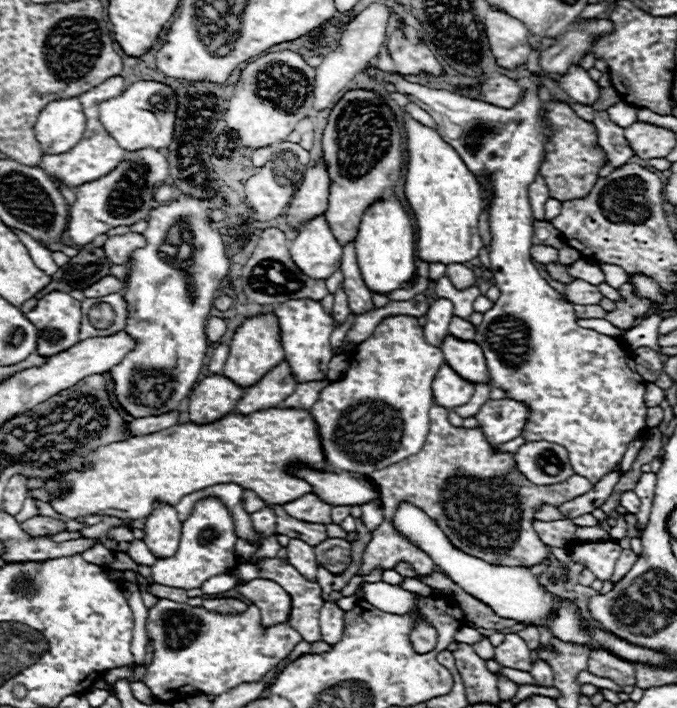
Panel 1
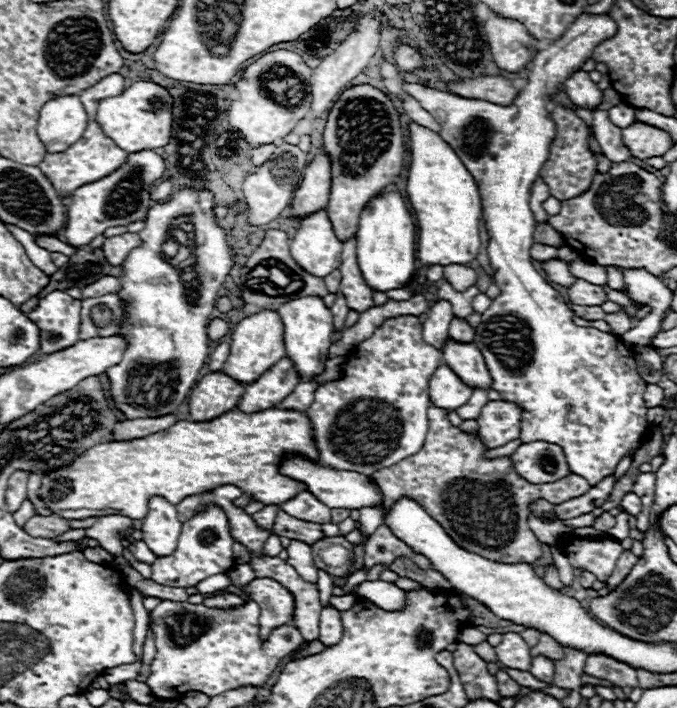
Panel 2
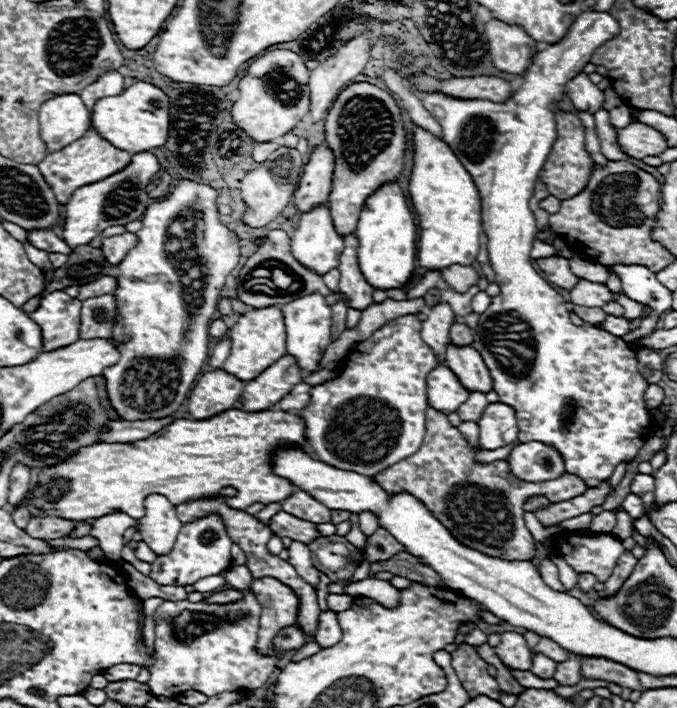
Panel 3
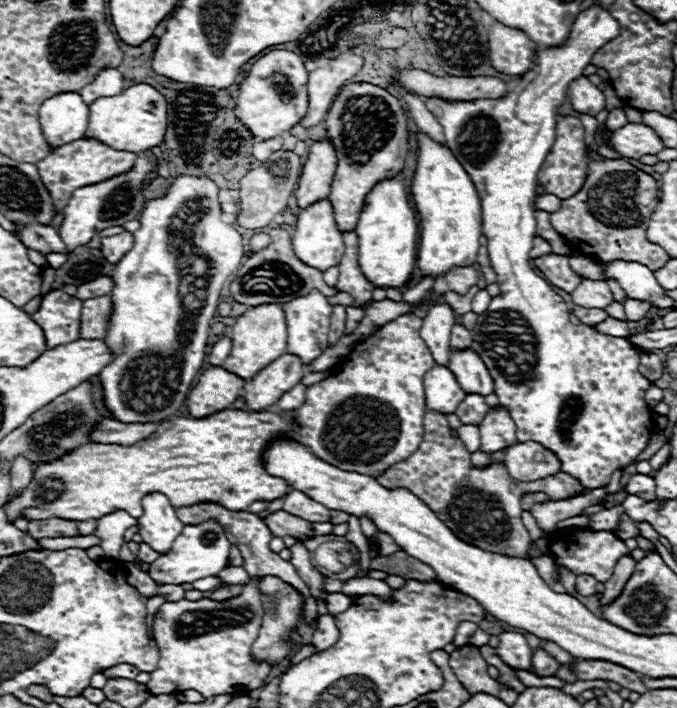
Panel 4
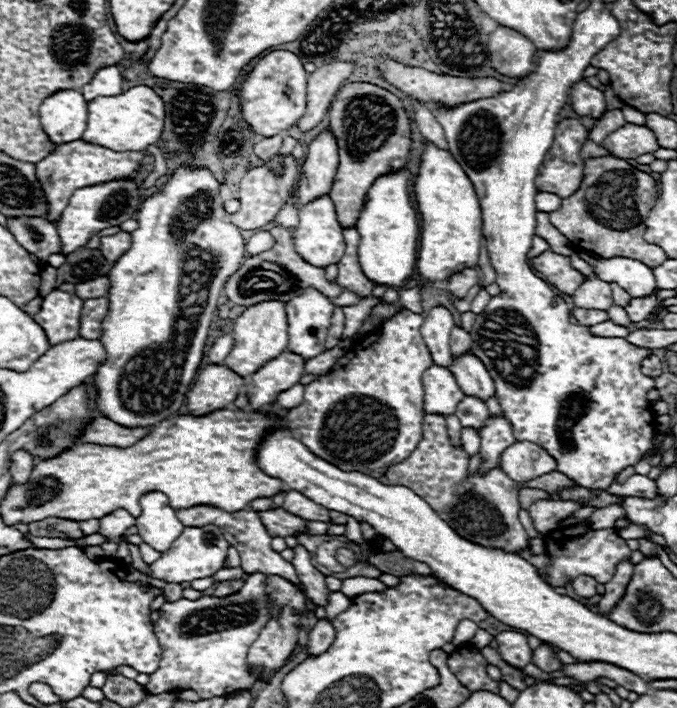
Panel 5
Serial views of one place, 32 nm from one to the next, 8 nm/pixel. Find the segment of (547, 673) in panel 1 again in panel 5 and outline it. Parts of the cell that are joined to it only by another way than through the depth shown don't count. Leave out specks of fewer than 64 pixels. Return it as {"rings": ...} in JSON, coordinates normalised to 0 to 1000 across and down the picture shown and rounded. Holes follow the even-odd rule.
{"rings":[[[798,912],[789,918],[789,927],[786,927],[786,938],[795,941],[801,949],[821,949],[830,938],[827,932],[815,924],[815,918],[809,912]]]}

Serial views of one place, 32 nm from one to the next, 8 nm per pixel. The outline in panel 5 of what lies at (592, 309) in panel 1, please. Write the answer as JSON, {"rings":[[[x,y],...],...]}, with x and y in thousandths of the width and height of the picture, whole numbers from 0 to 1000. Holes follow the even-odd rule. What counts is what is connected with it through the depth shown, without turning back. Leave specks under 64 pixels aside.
{"rings":[[[848,435],[845,444],[851,446],[851,452],[863,460],[877,460],[883,455],[898,452],[898,444],[892,438],[866,438],[866,435]]]}

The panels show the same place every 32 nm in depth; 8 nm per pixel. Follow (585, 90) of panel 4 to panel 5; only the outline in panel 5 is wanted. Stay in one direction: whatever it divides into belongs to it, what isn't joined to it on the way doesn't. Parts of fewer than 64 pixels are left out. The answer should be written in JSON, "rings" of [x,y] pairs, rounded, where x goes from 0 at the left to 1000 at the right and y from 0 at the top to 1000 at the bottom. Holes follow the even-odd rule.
{"rings":[[[863,110],[842,124],[842,144],[848,158],[857,164],[874,164],[883,169],[895,158],[892,133],[883,124],[871,121]]]}

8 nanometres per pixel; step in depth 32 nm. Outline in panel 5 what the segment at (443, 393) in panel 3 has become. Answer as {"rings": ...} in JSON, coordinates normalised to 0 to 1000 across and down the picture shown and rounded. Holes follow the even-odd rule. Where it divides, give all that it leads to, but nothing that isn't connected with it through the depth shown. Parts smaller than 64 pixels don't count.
{"rings":[[[638,517],[623,531],[629,545],[629,582],[632,585],[671,585],[674,573],[685,565],[685,554],[679,551],[671,528],[662,520]]]}

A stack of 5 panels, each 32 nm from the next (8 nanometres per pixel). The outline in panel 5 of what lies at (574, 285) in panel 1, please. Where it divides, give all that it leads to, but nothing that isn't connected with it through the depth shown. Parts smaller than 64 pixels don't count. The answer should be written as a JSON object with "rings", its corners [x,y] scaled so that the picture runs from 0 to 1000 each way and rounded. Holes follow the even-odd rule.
{"rings":[[[866,393],[857,401],[857,407],[848,412],[845,424],[851,432],[860,432],[866,438],[898,438],[907,429],[901,401],[883,393],[877,395]]]}

